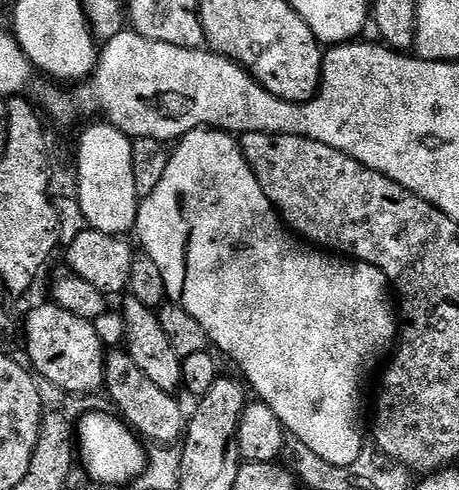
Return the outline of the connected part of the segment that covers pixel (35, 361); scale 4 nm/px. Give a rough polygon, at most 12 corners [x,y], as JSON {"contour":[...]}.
{"contour":[[46,300],[26,318],[39,379],[101,391],[106,355],[93,322]]}

